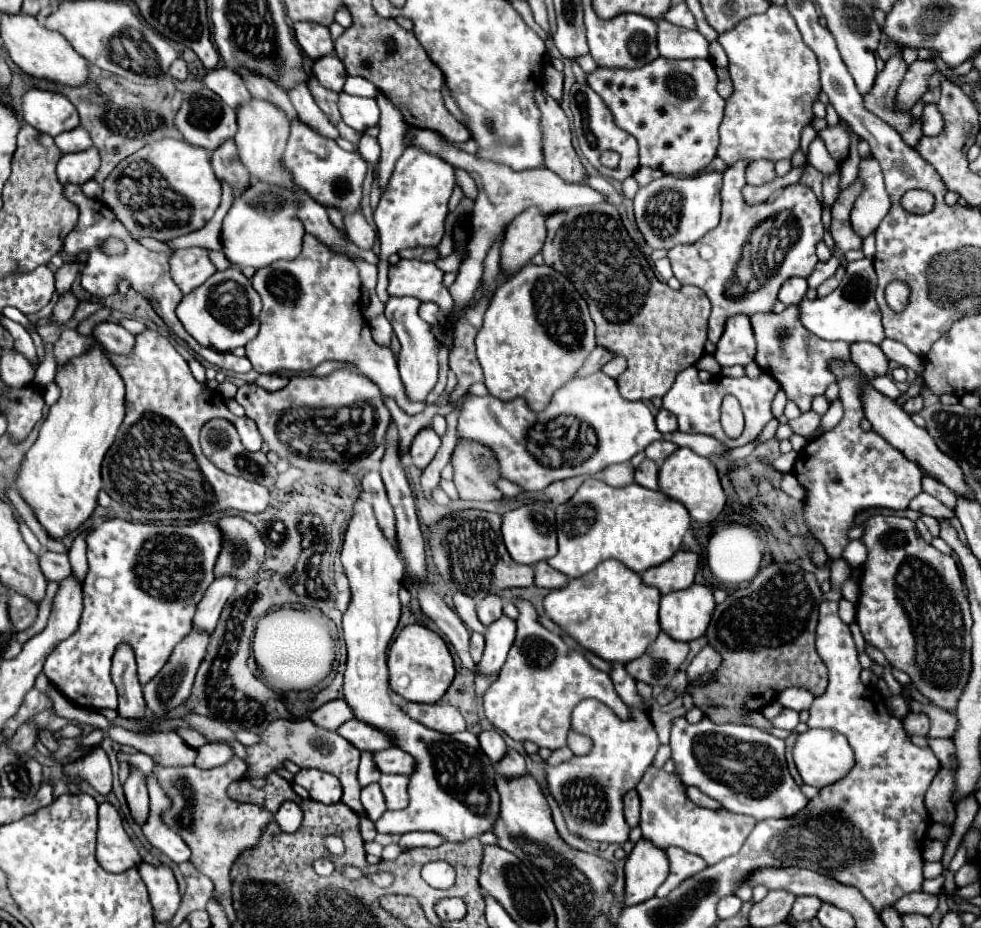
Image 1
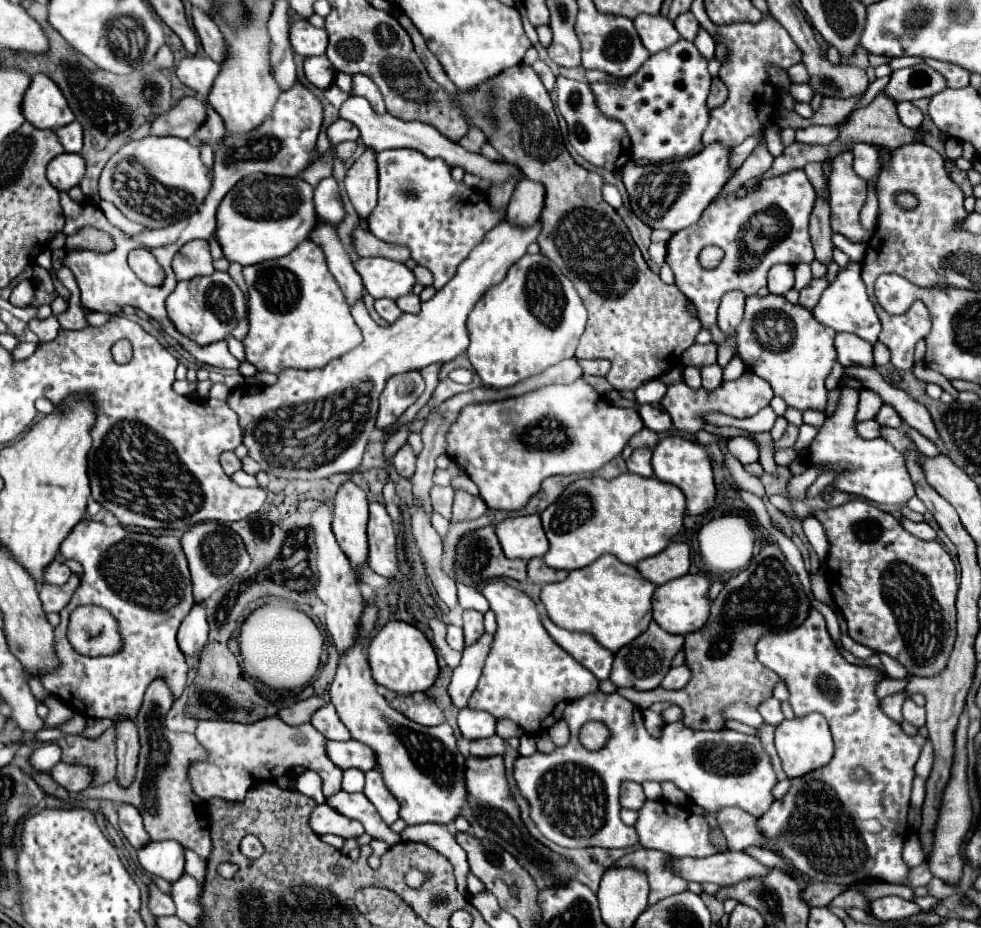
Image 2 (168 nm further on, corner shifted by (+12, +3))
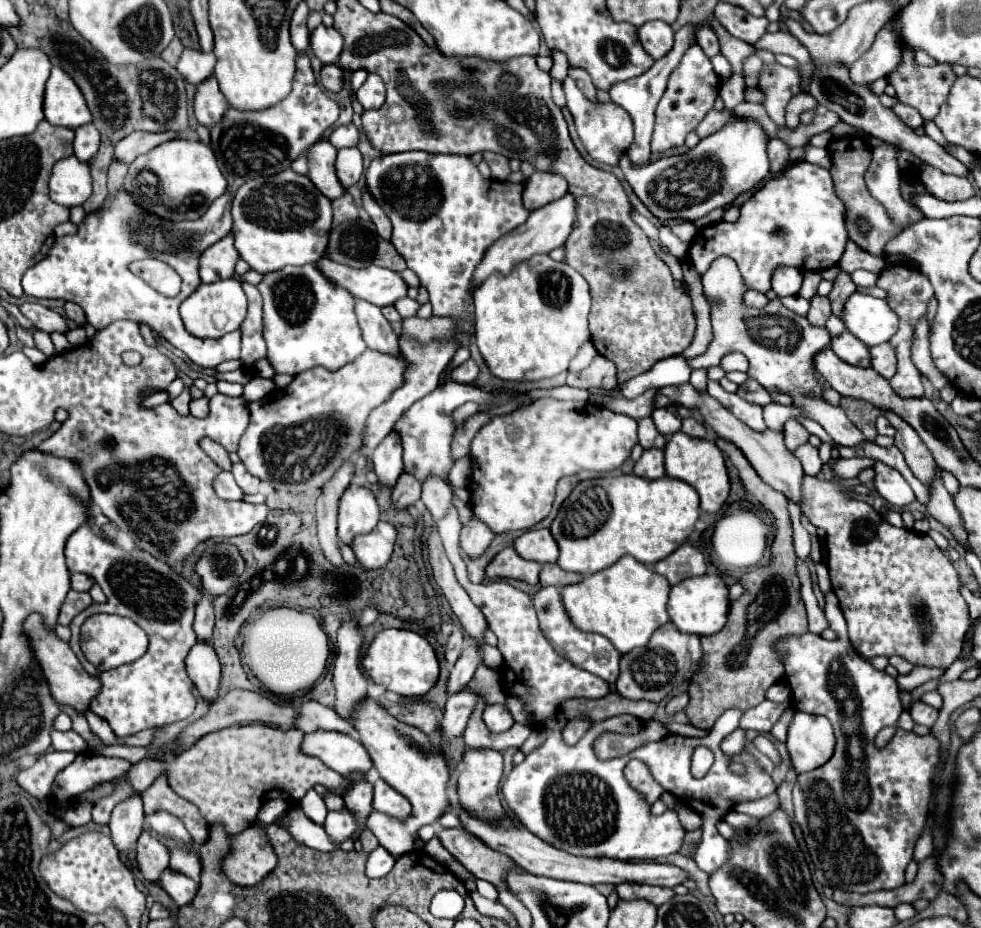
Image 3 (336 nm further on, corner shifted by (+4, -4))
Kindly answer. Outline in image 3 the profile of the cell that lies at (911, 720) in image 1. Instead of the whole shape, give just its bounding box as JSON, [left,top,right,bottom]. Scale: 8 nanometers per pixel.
[910,701,938,727]

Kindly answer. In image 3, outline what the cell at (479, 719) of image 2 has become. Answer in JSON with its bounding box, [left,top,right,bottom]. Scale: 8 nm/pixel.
[482,705,514,733]

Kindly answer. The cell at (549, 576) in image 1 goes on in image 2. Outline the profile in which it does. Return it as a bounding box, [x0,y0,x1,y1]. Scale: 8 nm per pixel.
[528,558,568,584]

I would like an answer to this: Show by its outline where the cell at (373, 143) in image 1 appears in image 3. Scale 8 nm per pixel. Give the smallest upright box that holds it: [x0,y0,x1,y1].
[336,147,362,187]

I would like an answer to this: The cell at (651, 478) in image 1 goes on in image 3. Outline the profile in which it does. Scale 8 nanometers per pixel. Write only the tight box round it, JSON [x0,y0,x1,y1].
[634,449,664,479]

